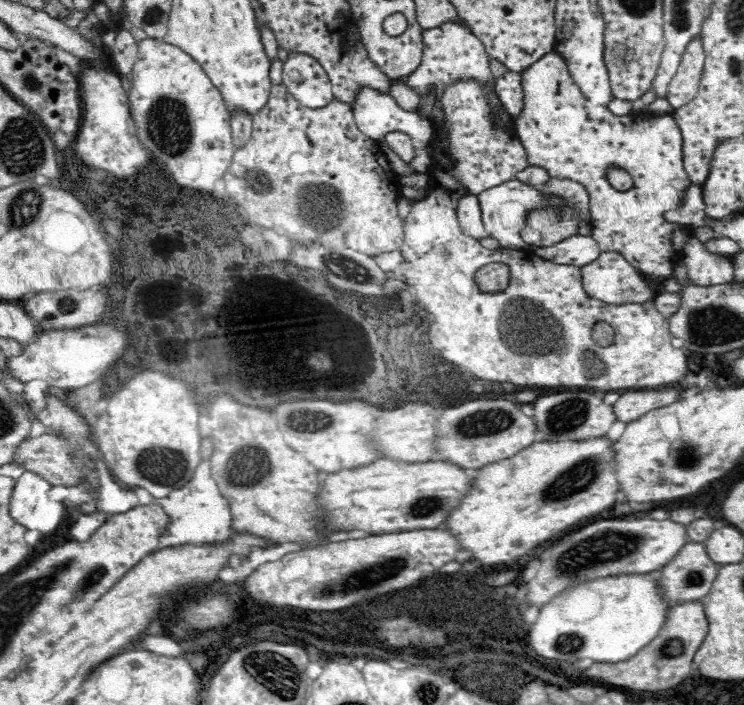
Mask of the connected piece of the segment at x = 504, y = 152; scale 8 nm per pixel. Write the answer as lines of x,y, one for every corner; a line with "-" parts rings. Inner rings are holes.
461,82
452,84
442,97
442,107
446,113
450,129
450,145
454,157
454,175
468,187
470,194
477,195
483,190
498,186
514,179
529,162
521,144
512,130
495,130
491,126
491,116
485,104
484,91
478,82

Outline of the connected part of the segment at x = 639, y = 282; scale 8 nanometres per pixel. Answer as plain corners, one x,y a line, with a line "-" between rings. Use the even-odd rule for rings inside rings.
601,251
596,260
581,266
580,282
588,299
600,300
610,306
645,304
653,301
654,298
652,288
646,283
639,270
634,268
624,255
616,251

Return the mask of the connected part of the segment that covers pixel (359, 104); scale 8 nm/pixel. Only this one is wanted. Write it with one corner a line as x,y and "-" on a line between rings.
370,86
356,87
355,91
353,101
350,104
353,121
366,136
379,140
385,134
400,131
408,134
414,144
420,146
426,146
433,137
431,122
417,115
414,110
410,111
400,107
398,101
389,92
381,92

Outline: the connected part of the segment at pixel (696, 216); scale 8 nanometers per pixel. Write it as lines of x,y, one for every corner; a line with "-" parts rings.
692,184
684,190
677,207
667,210
663,217
666,222
695,229
706,224
704,207
702,187

